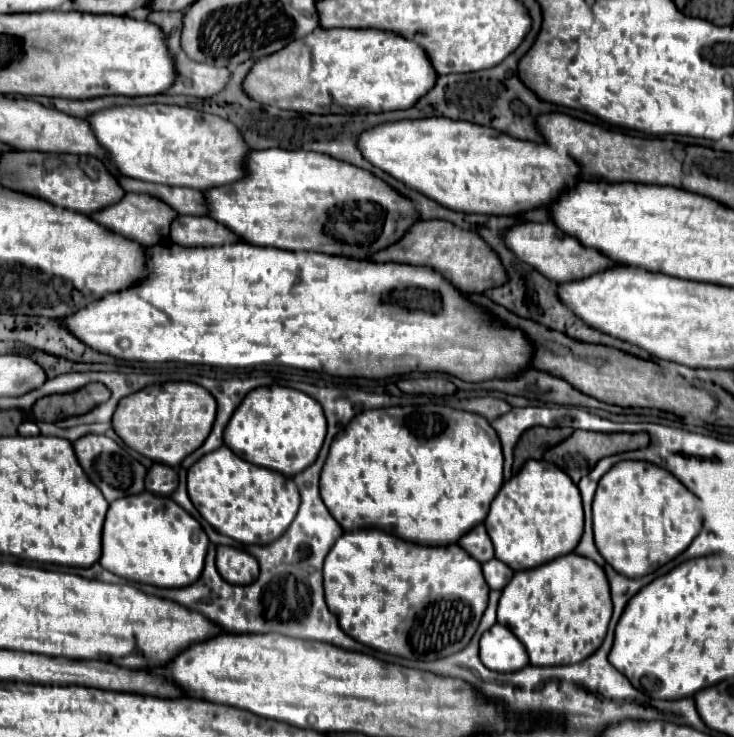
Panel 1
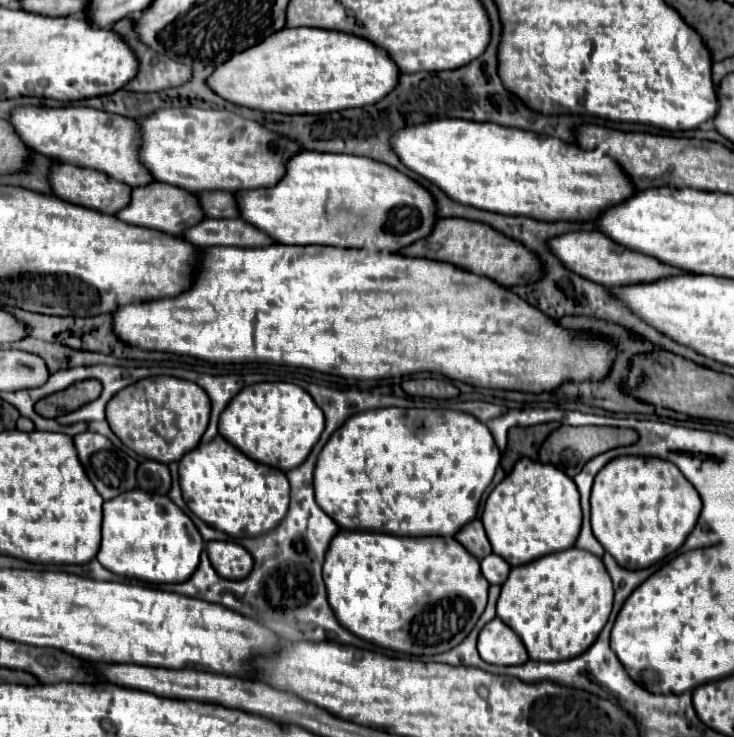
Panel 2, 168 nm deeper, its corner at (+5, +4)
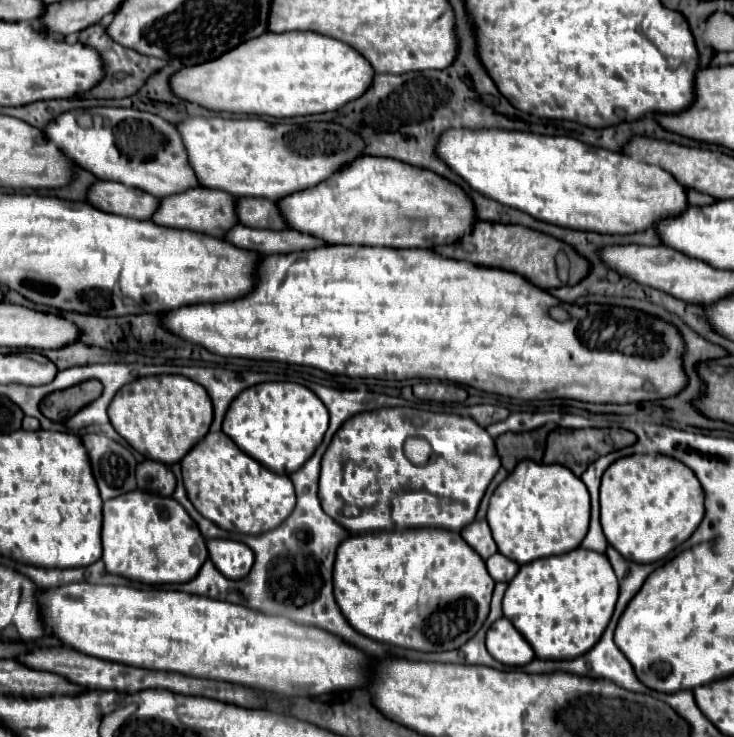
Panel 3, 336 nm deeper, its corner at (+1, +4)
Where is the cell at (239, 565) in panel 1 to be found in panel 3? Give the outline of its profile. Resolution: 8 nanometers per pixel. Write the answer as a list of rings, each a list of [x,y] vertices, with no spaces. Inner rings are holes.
[[[210,539],[208,541],[210,561],[228,579],[242,579],[250,573],[254,563],[254,553],[248,545],[230,539]]]

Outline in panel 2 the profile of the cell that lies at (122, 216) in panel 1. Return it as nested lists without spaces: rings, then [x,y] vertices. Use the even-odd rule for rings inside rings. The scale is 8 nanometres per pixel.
[[[150,183],[146,187],[134,187],[132,191],[132,203],[122,209],[118,215],[118,219],[132,223],[132,225],[140,225],[140,227],[150,227],[150,229],[158,229],[170,235],[182,235],[186,229],[198,225],[198,221],[204,221],[206,215],[202,213],[202,207],[198,205],[198,197],[194,193],[186,193],[186,189],[178,189],[174,185],[166,185],[166,183]]]

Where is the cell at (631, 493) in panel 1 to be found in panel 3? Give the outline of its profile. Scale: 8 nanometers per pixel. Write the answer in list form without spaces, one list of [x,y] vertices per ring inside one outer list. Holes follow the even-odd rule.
[[[630,455],[614,461],[602,475],[600,523],[608,543],[634,563],[654,563],[682,545],[704,517],[704,491],[696,475],[680,461],[666,455]]]

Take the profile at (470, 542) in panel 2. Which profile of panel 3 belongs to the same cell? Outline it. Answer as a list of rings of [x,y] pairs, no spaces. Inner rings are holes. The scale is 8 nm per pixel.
[[[472,521],[470,525],[466,525],[466,529],[460,531],[464,541],[482,557],[482,559],[488,559],[490,555],[494,555],[498,549],[496,549],[496,543],[490,535],[490,527],[486,521]]]

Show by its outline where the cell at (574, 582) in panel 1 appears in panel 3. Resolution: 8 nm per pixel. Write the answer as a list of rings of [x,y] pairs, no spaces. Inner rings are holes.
[[[578,547],[564,555],[552,555],[530,565],[522,565],[516,577],[508,583],[502,609],[504,617],[524,635],[538,659],[574,659],[590,651],[602,637],[618,599],[618,579],[606,555]]]

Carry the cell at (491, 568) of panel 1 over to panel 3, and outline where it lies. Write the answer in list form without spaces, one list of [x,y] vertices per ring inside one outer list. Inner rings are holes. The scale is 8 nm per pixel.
[[[496,553],[494,557],[490,557],[486,561],[486,565],[488,565],[488,573],[492,575],[492,579],[494,581],[504,581],[504,583],[508,583],[518,573],[518,569],[520,569],[518,563],[510,561],[508,557],[504,557],[500,553]]]

